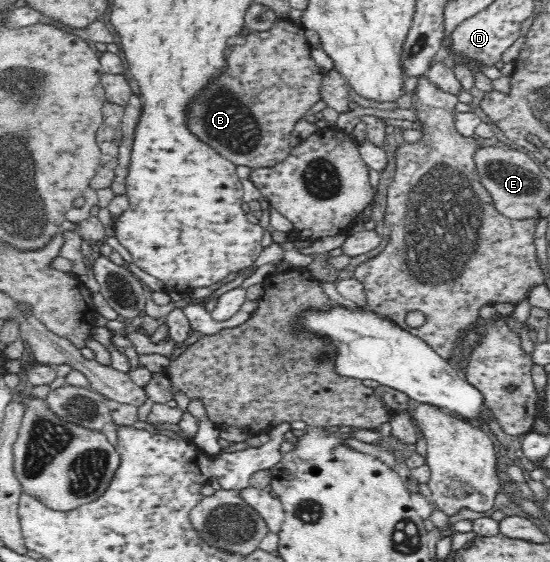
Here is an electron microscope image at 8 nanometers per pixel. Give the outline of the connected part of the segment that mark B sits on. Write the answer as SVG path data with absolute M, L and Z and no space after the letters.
M278 18L270 30L245 32L245 44L229 46L225 70L205 86L205 92L201 92L197 100L191 100L191 106L187 104L185 108L185 125L200 142L205 142L234 165L249 169L272 167L289 157L293 126L320 99L324 76L323 69L311 55L312 46L305 31L299 22Z

